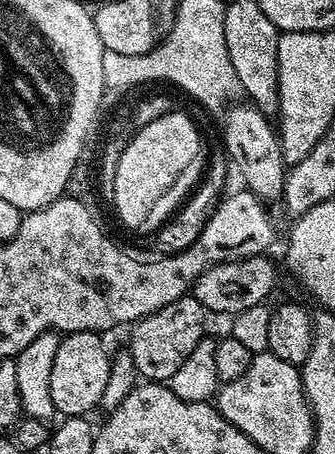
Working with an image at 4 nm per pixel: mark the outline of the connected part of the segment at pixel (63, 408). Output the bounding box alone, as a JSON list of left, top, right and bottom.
[52,333,112,417]

